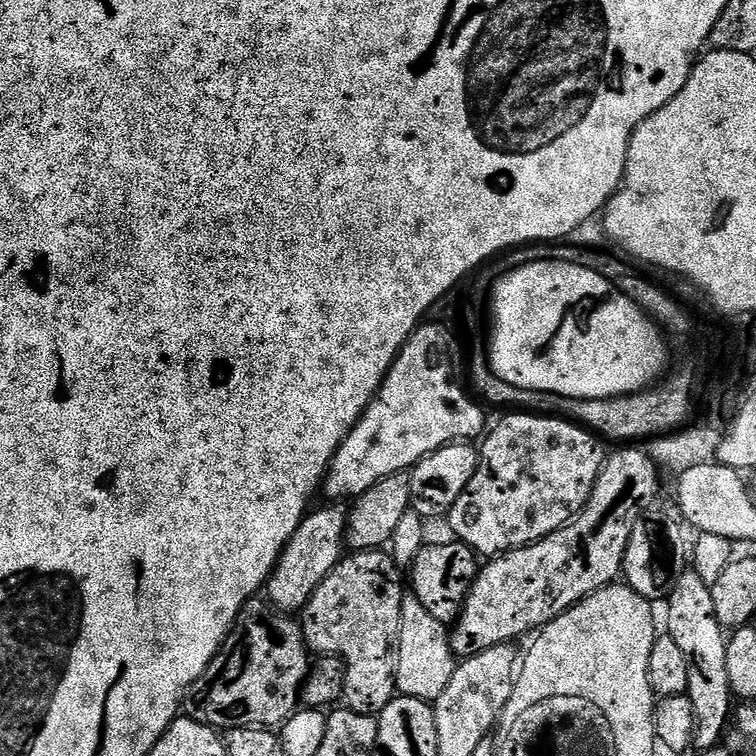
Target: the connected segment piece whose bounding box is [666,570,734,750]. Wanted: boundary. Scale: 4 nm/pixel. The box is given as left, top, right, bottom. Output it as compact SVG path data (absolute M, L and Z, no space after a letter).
M693 570L681 571L676 585L666 597L668 604L667 635L678 642L678 647L686 653L690 662L690 686L688 697L694 706L696 719L695 747L701 750L717 747L721 743L720 735L724 727L729 727L730 717L734 712L734 697L730 686L730 674L726 674L726 650L728 640L725 629L714 614L712 589Z

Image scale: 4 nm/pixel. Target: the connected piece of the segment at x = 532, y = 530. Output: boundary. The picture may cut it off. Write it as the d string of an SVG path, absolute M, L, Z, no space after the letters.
M524 410L516 413L517 416L508 416L498 421L496 429L483 437L484 444L479 445L478 470L474 478L470 478L470 486L458 494L446 512L448 524L456 535L453 537L459 543L470 545L484 558L503 556L510 550L538 542L570 523L588 504L596 480L604 469L605 445L589 429L567 418L529 414Z

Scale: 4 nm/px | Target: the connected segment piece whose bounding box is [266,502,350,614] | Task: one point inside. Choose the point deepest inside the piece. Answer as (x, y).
(319, 544)

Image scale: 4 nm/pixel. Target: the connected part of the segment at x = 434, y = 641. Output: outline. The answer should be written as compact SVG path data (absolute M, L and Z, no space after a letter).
M405 593L400 611L399 654L396 662L396 689L399 695L417 697L419 700L435 702L446 690L453 677L457 661L452 654L451 633L449 627L436 618L418 601L414 593Z

